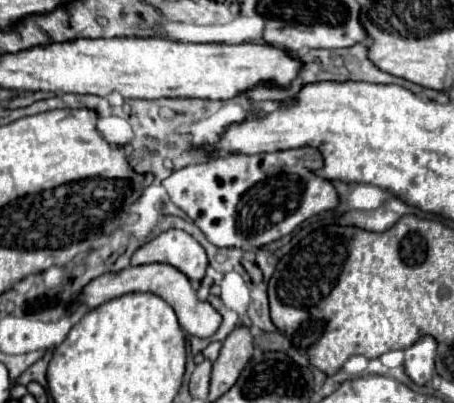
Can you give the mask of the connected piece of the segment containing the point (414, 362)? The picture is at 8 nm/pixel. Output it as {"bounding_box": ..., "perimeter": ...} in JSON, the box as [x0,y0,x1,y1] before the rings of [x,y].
{"bounding_box":[405,335,437,385],"perimeter":[[[429,335],[421,337],[415,345],[405,349],[405,371],[417,385],[431,381],[435,373],[435,349],[437,341]]]}

